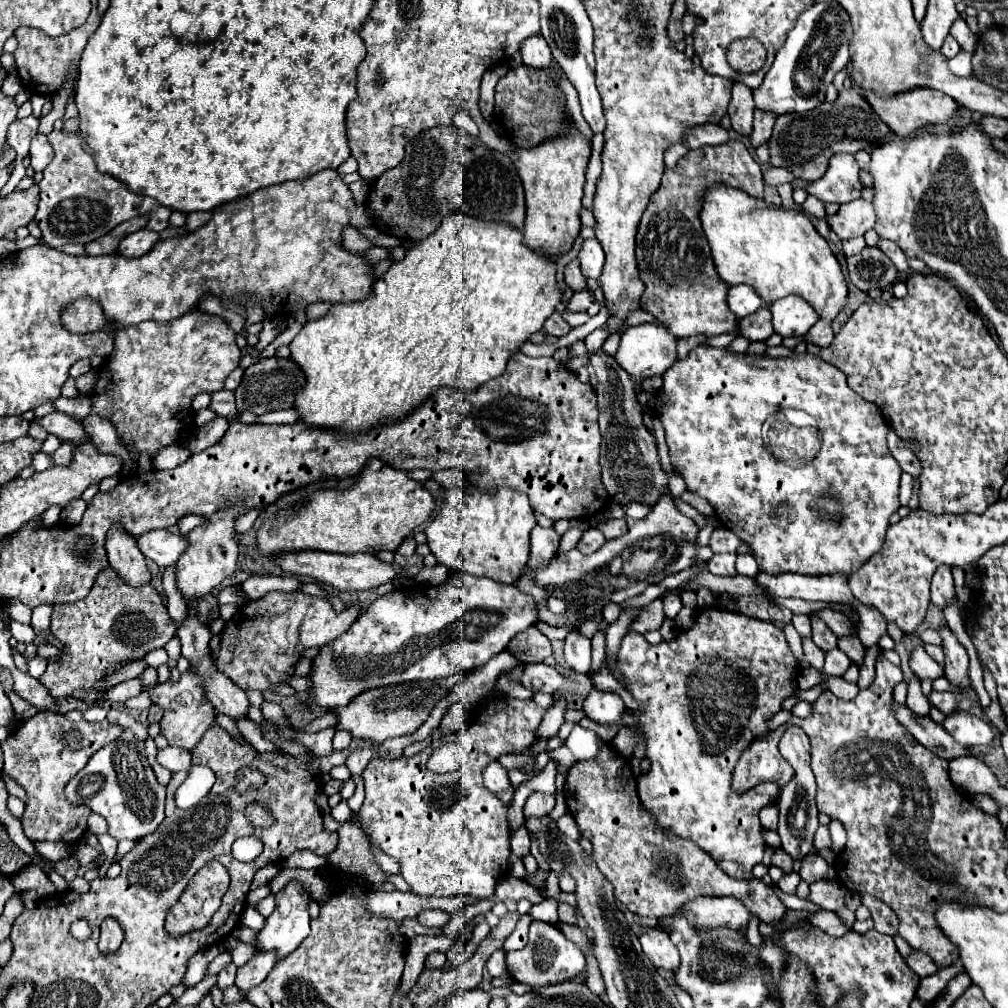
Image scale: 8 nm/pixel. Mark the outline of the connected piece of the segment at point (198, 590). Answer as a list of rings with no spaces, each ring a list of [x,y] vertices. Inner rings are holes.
[[[226,507],[220,513],[208,517],[202,527],[186,535],[190,541],[190,547],[176,563],[176,587],[184,599],[202,599],[216,585],[220,585],[222,579],[234,573],[236,557],[238,557],[238,543],[232,539],[236,517],[238,513],[232,511],[232,507]]]

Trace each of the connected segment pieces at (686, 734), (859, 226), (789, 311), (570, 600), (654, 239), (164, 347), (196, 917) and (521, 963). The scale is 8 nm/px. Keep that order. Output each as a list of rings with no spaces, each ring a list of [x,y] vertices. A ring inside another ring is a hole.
[[[706,609],[706,611],[700,611],[698,617],[696,617],[696,623],[688,629],[688,631],[680,631],[680,635],[672,641],[662,641],[658,645],[650,645],[642,635],[638,633],[628,633],[624,639],[622,639],[622,645],[620,645],[620,651],[618,651],[618,659],[616,659],[616,665],[622,669],[622,673],[626,675],[626,683],[628,683],[628,691],[630,695],[642,703],[644,711],[636,715],[638,719],[638,725],[642,727],[642,735],[644,737],[630,737],[630,731],[628,729],[622,729],[618,733],[618,737],[613,739],[611,745],[624,759],[630,759],[632,757],[632,751],[634,751],[634,745],[636,743],[646,743],[646,757],[650,759],[650,771],[640,775],[638,777],[638,795],[640,795],[640,801],[642,805],[646,807],[646,811],[650,811],[658,823],[662,823],[664,827],[670,827],[676,835],[684,837],[684,839],[690,839],[694,841],[700,849],[704,849],[714,861],[716,865],[732,875],[734,879],[754,879],[752,875],[752,867],[756,863],[762,861],[764,857],[764,839],[762,839],[762,825],[758,821],[758,813],[762,807],[766,807],[768,803],[774,803],[774,799],[778,797],[778,787],[774,783],[770,783],[770,789],[764,789],[764,799],[754,799],[754,801],[742,801],[740,795],[736,795],[730,787],[730,781],[732,781],[732,767],[736,765],[740,753],[758,737],[758,735],[764,735],[768,733],[768,727],[766,727],[766,721],[776,715],[780,711],[780,703],[792,695],[796,689],[798,689],[798,683],[796,683],[796,677],[798,677],[798,661],[796,657],[792,655],[790,647],[788,647],[788,641],[784,637],[784,631],[768,621],[756,621],[752,617],[744,617],[740,613],[730,613],[726,609]]]
[[[856,199],[850,203],[842,203],[838,213],[826,217],[826,221],[840,239],[854,239],[854,237],[862,237],[868,229],[874,227],[876,215],[872,203]]]
[[[784,297],[770,305],[774,333],[782,337],[804,337],[818,321],[816,311],[800,297]]]
[[[669,493],[660,497],[660,501],[644,519],[628,517],[626,521],[628,533],[624,537],[606,541],[596,553],[582,555],[580,551],[572,549],[562,557],[554,557],[548,567],[536,573],[534,581],[530,575],[522,575],[518,579],[516,587],[536,599],[540,621],[546,621],[550,625],[570,625],[576,619],[594,617],[594,613],[600,611],[606,603],[622,603],[624,599],[636,597],[648,585],[654,585],[682,569],[688,569],[694,563],[694,555],[698,551],[698,545],[694,543],[698,527],[692,519],[674,507]],[[550,599],[560,599],[564,603],[564,611],[554,613],[548,603]]]
[[[726,141],[716,147],[690,149],[674,169],[666,169],[660,189],[640,219],[636,235],[636,259],[640,279],[646,285],[642,309],[652,313],[674,337],[704,335],[716,337],[738,327],[736,315],[726,305],[728,285],[718,277],[706,235],[700,225],[704,193],[712,185],[728,185],[762,199],[762,171],[742,141]]]
[[[80,297],[68,303],[68,307],[64,307],[60,315],[64,329],[68,329],[70,333],[94,333],[102,329],[114,329],[114,351],[100,367],[98,383],[92,395],[92,415],[108,419],[114,425],[124,447],[132,445],[138,453],[146,453],[148,457],[154,457],[162,447],[176,443],[186,431],[194,427],[196,411],[192,409],[192,399],[204,391],[220,391],[230,371],[234,371],[240,363],[241,351],[234,341],[237,334],[220,317],[210,313],[192,311],[170,323],[144,321],[130,327],[112,327],[96,299]]]
[[[208,863],[206,867],[202,867],[192,877],[192,881],[184,889],[182,897],[178,897],[178,901],[168,909],[166,921],[164,921],[164,927],[168,929],[168,935],[182,937],[184,933],[190,933],[190,931],[196,931],[196,929],[202,929],[204,925],[208,925],[212,915],[218,911],[226,889],[228,889],[228,871],[220,863]]]
[[[532,921],[528,945],[520,951],[506,953],[506,967],[508,967],[508,973],[514,981],[526,983],[530,987],[542,987],[542,985],[562,983],[562,981],[568,981],[568,979],[580,975],[586,967],[586,961],[584,961],[580,947],[576,943],[568,941],[560,933],[558,927],[544,923],[544,921]]]

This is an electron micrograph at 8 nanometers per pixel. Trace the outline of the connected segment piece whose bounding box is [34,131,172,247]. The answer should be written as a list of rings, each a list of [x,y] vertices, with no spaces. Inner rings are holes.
[[[52,131],[48,135],[48,141],[54,149],[54,159],[44,169],[44,179],[38,183],[40,201],[38,201],[38,213],[34,217],[42,231],[42,241],[46,245],[50,247],[60,247],[66,243],[86,245],[110,233],[116,225],[140,215],[148,215],[146,227],[150,231],[160,233],[162,229],[168,227],[172,210],[164,207],[156,199],[128,191],[128,187],[116,181],[114,177],[98,173],[94,159],[84,151],[78,133],[66,135],[64,131]]]

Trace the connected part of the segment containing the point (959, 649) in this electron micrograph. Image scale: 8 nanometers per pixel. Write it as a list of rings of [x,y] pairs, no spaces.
[[[942,627],[940,637],[944,639],[944,655],[946,655],[946,667],[944,677],[960,689],[970,689],[970,677],[968,677],[968,655],[966,649],[956,641],[952,631],[948,627]]]

